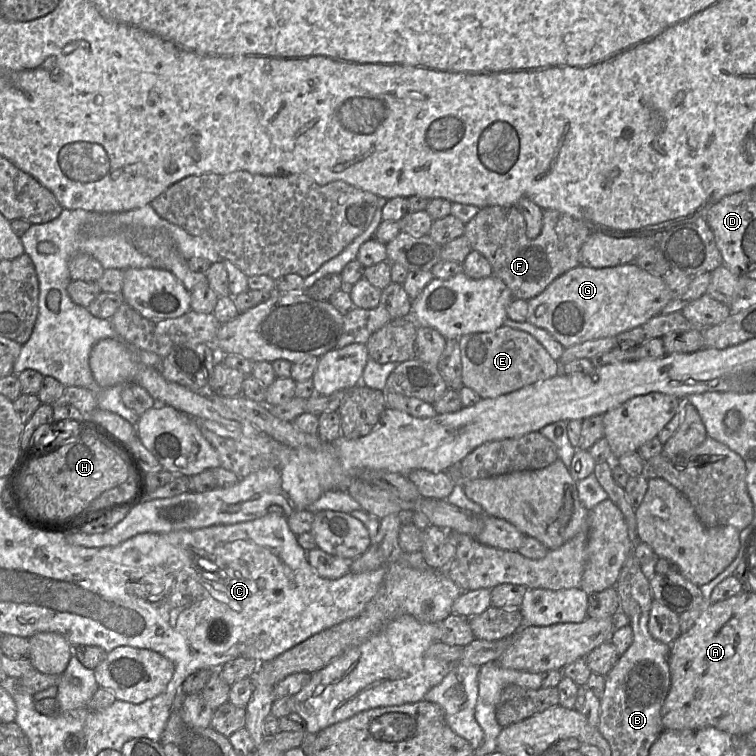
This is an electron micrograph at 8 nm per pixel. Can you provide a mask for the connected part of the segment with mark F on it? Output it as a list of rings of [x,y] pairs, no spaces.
[[[493,205],[480,208],[475,217],[465,225],[464,235],[472,250],[480,252],[490,262],[493,275],[508,286],[514,299],[528,301],[541,294],[556,278],[580,265],[580,250],[591,230],[582,221],[554,209],[543,210],[543,225],[539,236],[530,239],[526,229],[526,220],[516,206]]]

